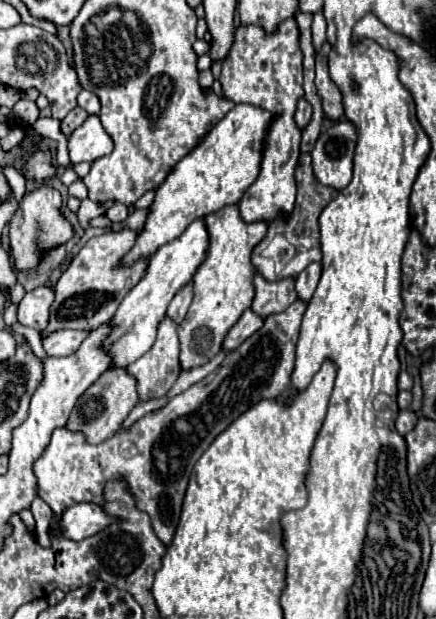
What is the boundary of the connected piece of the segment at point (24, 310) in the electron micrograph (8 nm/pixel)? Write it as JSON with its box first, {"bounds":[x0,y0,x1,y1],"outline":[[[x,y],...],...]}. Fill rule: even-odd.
{"bounds":[19,287,53,331],"outline":[[[37,287],[25,293],[23,301],[19,303],[19,323],[43,331],[47,327],[51,301],[53,301],[53,289],[49,287]]]}

